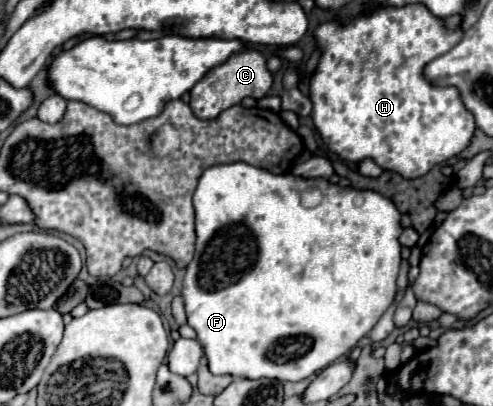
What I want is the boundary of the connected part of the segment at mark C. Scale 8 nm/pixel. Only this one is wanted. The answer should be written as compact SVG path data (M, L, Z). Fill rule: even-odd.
M246 49L232 55L226 63L214 67L204 79L200 79L190 91L190 107L198 119L216 119L222 111L240 103L244 97L262 99L272 87L272 73L266 69L266 59L256 49Z

